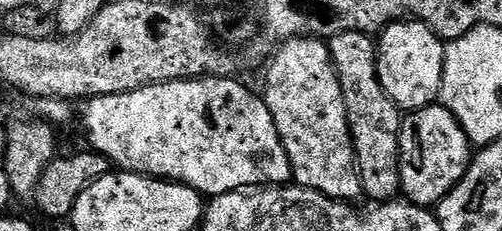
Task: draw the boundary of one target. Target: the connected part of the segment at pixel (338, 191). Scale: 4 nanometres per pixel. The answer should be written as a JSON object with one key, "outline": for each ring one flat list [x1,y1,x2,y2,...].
{"outline":[[300,37,287,40,274,55,275,60,268,65,267,76,263,79,261,98,266,101,267,108,271,110,271,116,279,127,283,148,291,159,294,182,336,200,355,201,363,191,363,183,359,180,361,172,357,166,355,145,351,138,351,123,347,120,343,80,335,70,330,46,319,37]]}

